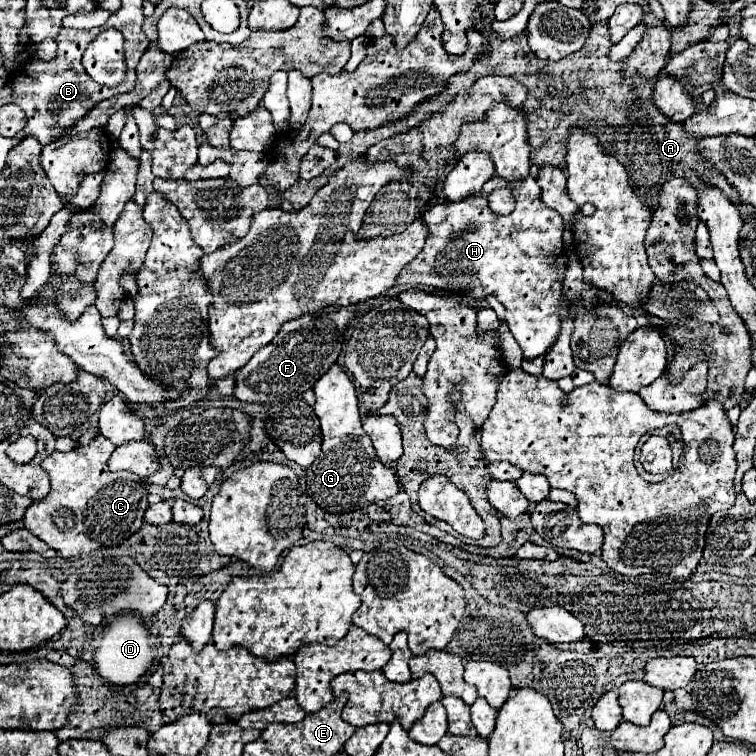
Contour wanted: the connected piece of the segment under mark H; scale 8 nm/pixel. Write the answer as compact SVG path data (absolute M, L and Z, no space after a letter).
M531 175L521 181L521 209L517 207L509 215L495 215L487 205L487 197L499 187L507 187L507 181L491 177L479 195L431 207L423 215L427 241L421 253L401 271L397 283L463 293L473 301L495 295L507 309L509 331L523 349L523 357L533 359L545 353L559 337L557 303L569 263L563 247L563 219L539 201L539 185Z

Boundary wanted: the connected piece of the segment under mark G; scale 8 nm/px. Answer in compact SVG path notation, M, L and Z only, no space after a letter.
M333 365L315 383L313 389L317 397L313 411L321 421L323 445L321 445L321 455L311 463L309 469L305 469L307 495L313 501L319 499L319 505L321 501L323 505L325 503L335 507L345 505L343 511L331 511L331 513L349 513L355 509L363 509L369 503L377 503L381 499L389 499L397 495L399 493L397 475L377 459L371 439L361 429L357 391L353 381L347 377L347 373L339 365Z

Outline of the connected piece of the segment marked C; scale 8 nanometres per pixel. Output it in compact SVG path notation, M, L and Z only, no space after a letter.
M97 435L91 445L75 447L67 453L51 453L41 461L49 475L51 491L45 499L35 501L25 513L25 527L45 541L61 557L77 557L101 547L101 537L109 537L121 545L143 525L147 507L145 483L135 473L109 471L107 461L115 445Z

